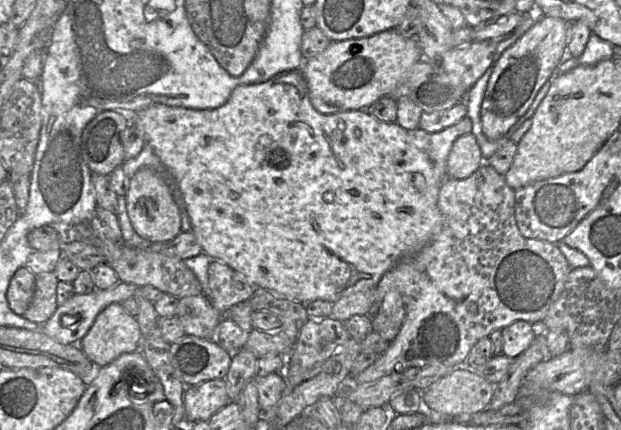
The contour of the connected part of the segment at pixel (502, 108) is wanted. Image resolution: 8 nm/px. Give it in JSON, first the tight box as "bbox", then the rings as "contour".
{"bbox":[480,16,570,140],"contour":[[[543,16],[501,54],[488,80],[480,109],[482,131],[487,139],[496,140],[504,136],[551,78],[566,57],[569,27],[570,23],[565,20]]]}

